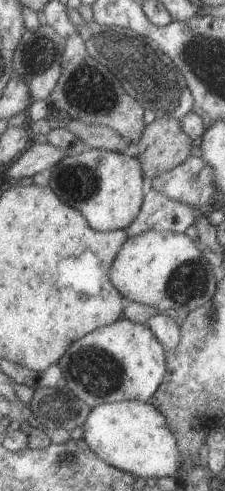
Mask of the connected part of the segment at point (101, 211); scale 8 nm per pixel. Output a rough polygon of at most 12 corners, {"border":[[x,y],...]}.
{"border":[[65,156],[49,186],[93,229],[128,229],[149,187],[139,158]]}

